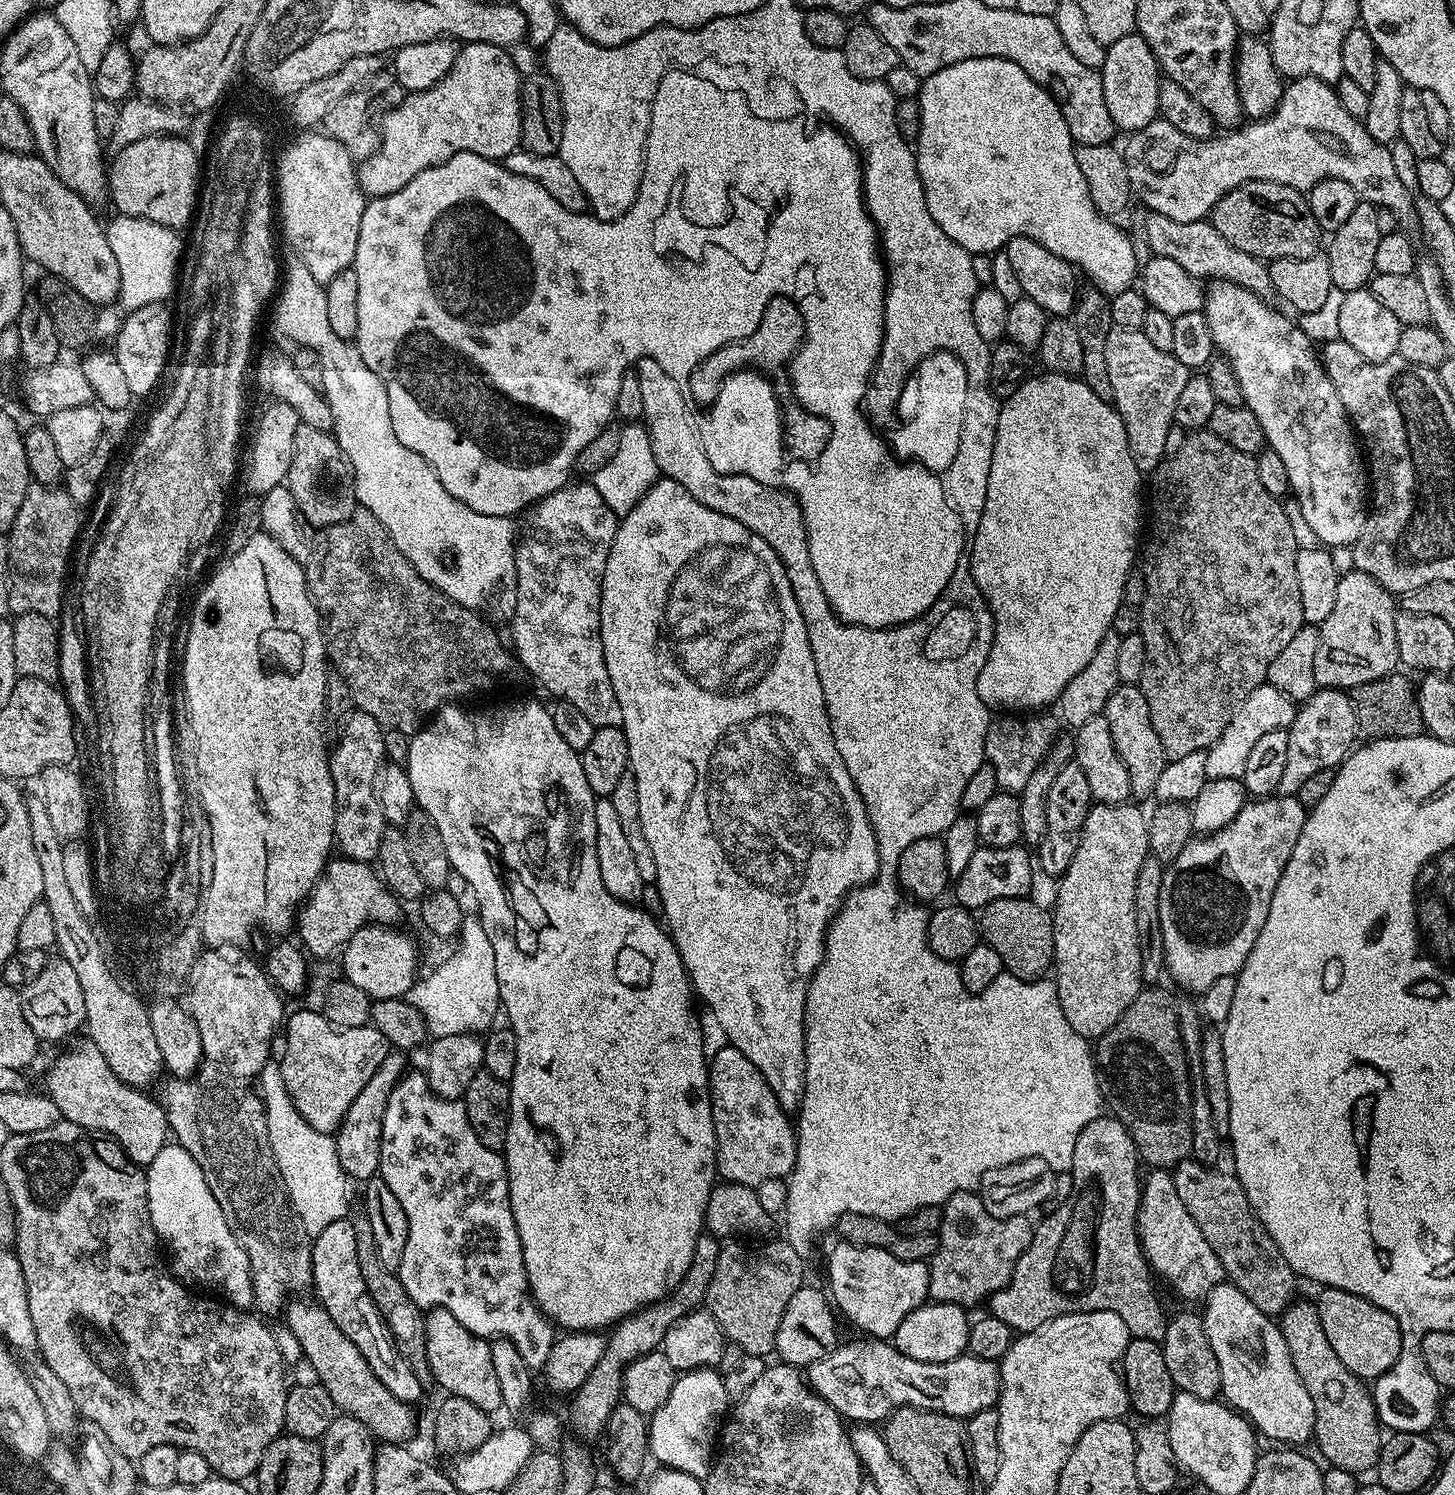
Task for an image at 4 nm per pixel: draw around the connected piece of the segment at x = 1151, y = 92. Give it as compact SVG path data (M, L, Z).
M1133 30L1130 34L1118 38L1118 42L1107 45L1104 65L1098 71L1102 78L1102 94L1106 94L1106 110L1110 110L1110 118L1121 133L1137 132L1157 119L1160 111L1158 86L1162 73L1156 56L1139 32Z

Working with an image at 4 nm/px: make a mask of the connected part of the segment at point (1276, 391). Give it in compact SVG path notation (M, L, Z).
M1212 282L1204 293L1202 309L1206 322L1210 322L1210 334L1216 343L1216 352L1227 360L1242 386L1244 402L1262 422L1267 447L1282 458L1290 474L1290 492L1300 501L1302 514L1310 522L1317 541L1321 545L1342 548L1356 543L1362 534L1362 526L1370 511L1366 495L1366 460L1361 445L1334 390L1334 382L1326 374L1321 357L1314 349L1314 342L1301 330L1295 319L1287 320L1280 312L1270 308L1265 299L1229 282Z

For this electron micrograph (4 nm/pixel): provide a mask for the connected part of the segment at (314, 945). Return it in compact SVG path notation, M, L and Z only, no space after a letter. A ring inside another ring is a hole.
M332 858L324 866L324 872L313 886L312 892L304 901L298 912L298 928L300 924L300 940L305 953L309 957L337 955L338 949L347 944L351 936L360 928L366 928L370 924L382 924L392 926L397 923L400 916L401 901L385 886L383 879L371 863L363 864L357 860L347 858Z

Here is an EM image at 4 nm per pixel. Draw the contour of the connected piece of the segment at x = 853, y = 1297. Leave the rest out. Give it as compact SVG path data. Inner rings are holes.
M836 1242L828 1256L828 1288L839 1315L861 1328L865 1337L891 1338L902 1318L929 1299L928 1264L923 1260L903 1260L886 1250Z

